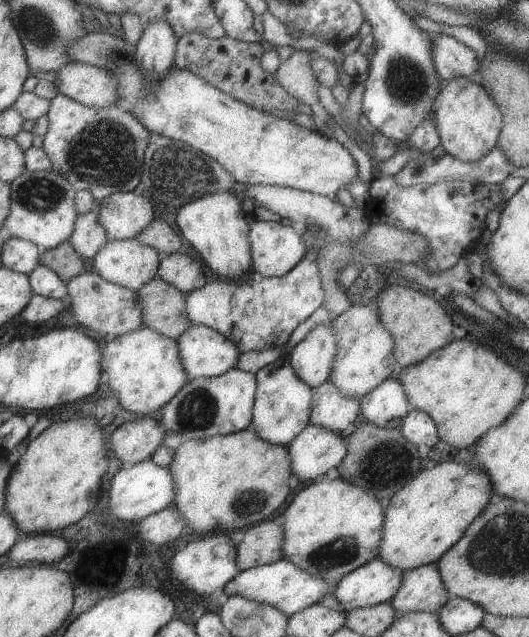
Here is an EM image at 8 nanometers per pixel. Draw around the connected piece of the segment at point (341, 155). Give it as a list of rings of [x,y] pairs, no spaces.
[[[73,61],[57,72],[55,85],[61,94],[89,106],[108,108],[121,105],[130,111],[149,131],[188,143],[191,147],[216,159],[236,179],[236,185],[283,186],[298,190],[312,191],[314,194],[335,197],[335,193],[345,188],[357,178],[357,163],[347,148],[336,138],[330,138],[315,130],[300,126],[295,121],[282,120],[270,113],[248,106],[236,100],[214,85],[203,81],[189,70],[171,68],[158,82],[147,82],[135,61],[115,62],[115,70],[107,70],[91,64]]]

